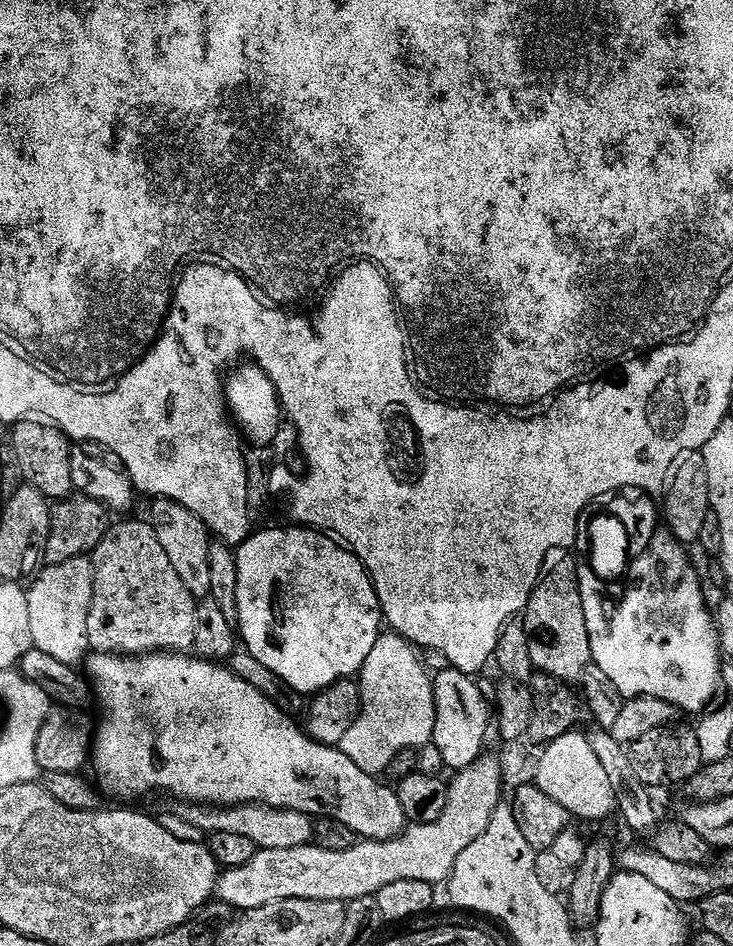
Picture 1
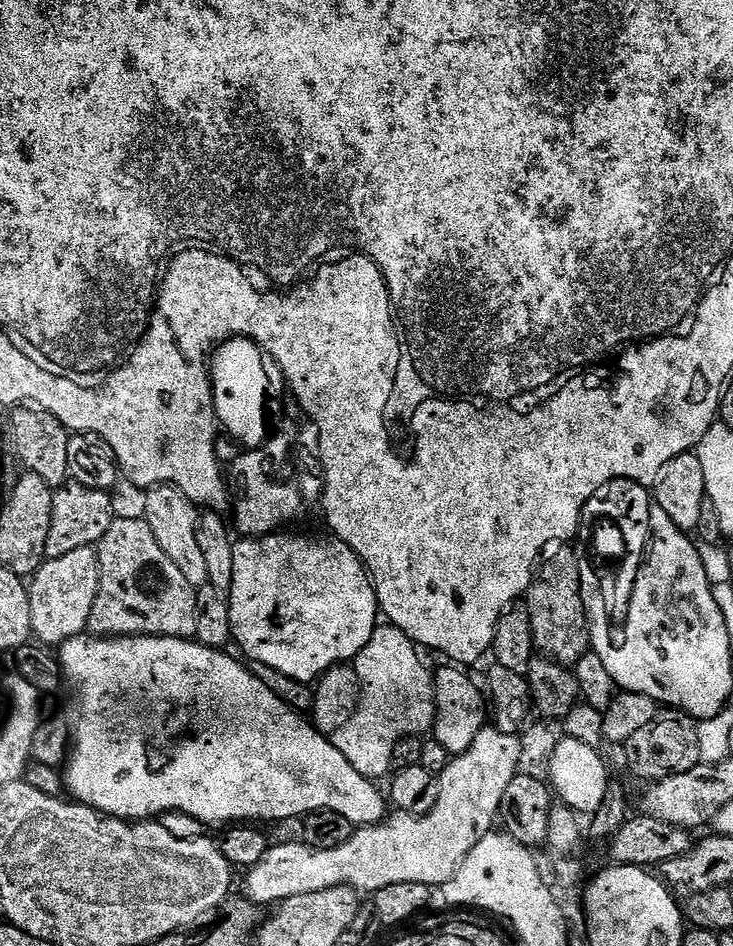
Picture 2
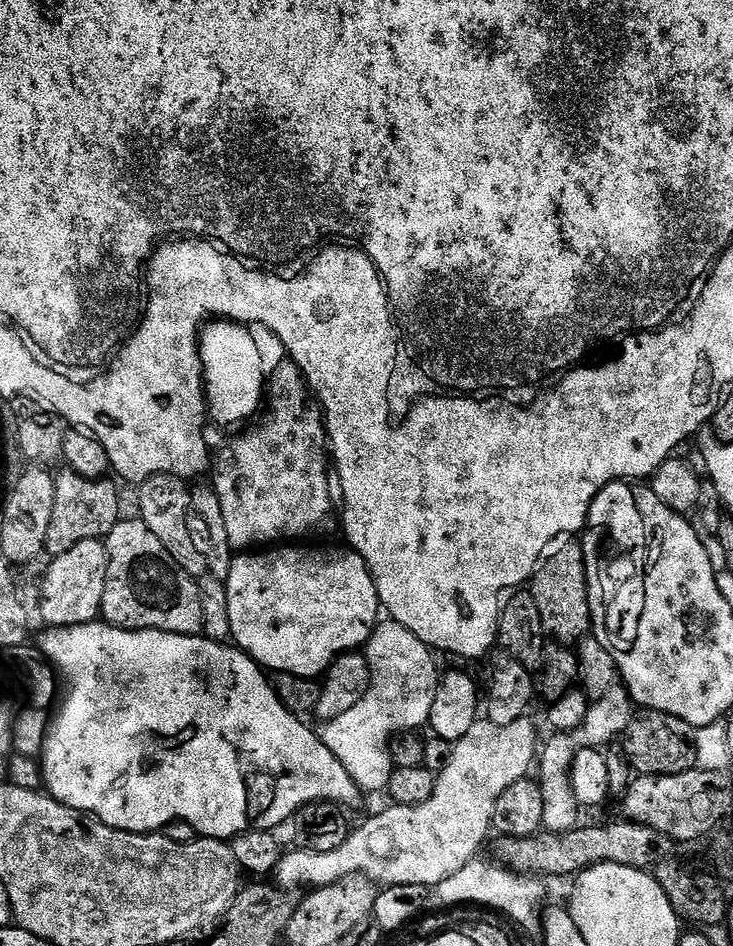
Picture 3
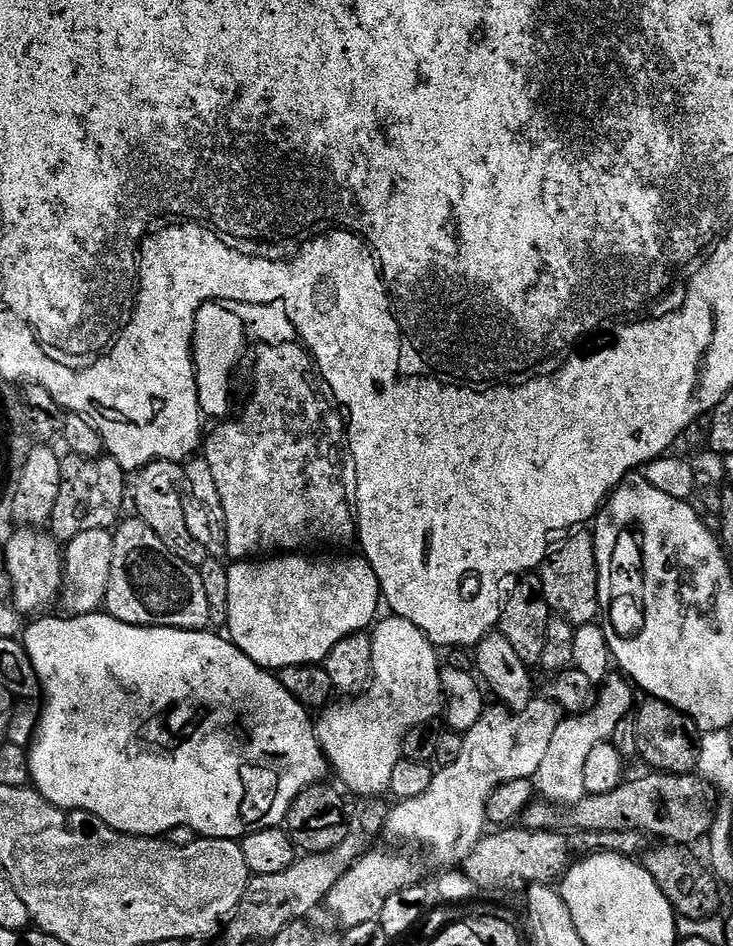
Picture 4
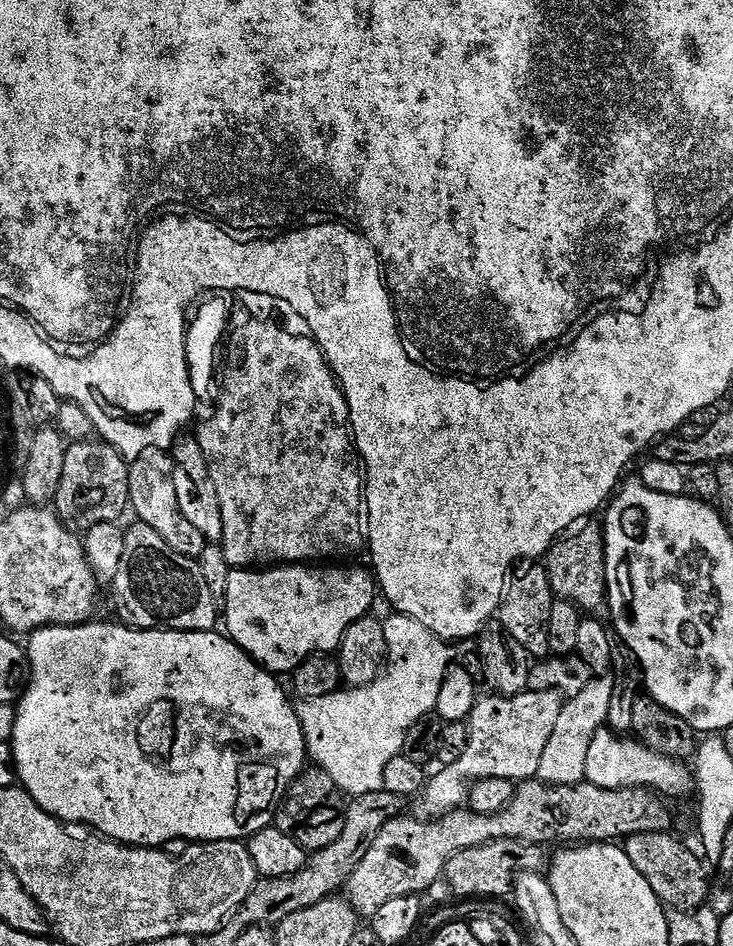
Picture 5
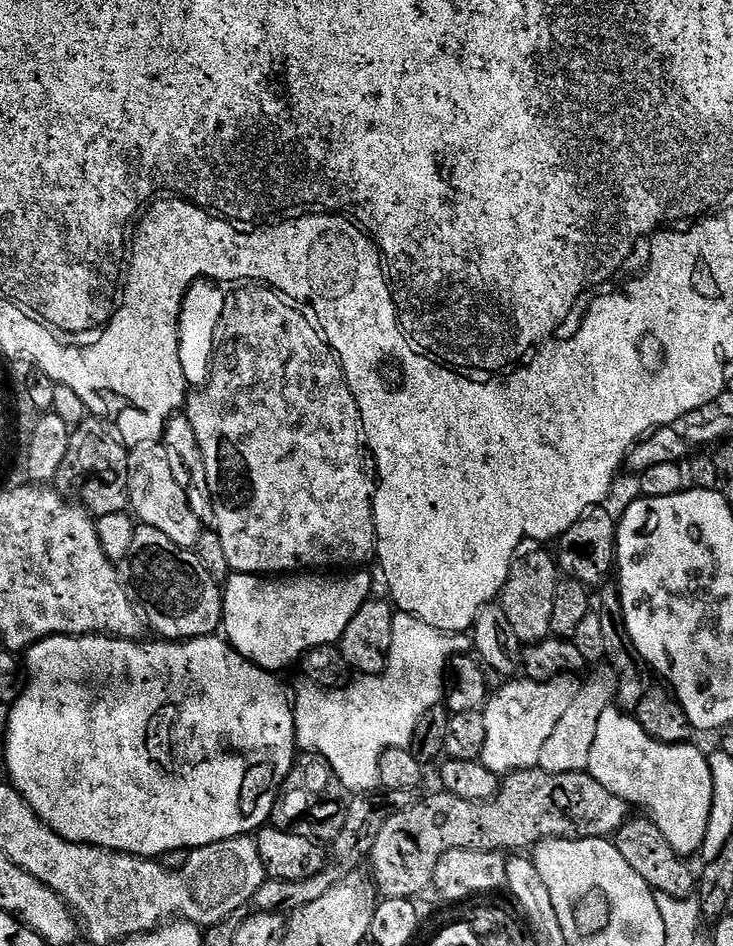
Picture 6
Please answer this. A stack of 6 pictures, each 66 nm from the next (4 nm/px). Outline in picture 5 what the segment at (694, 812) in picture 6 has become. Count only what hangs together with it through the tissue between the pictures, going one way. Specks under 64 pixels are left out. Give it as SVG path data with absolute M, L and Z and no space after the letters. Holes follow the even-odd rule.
M608 726L600 728L598 734L594 734L594 742L590 742L584 778L587 783L603 788L651 788L665 798L694 792L694 772L685 761L658 754L639 740L625 738Z

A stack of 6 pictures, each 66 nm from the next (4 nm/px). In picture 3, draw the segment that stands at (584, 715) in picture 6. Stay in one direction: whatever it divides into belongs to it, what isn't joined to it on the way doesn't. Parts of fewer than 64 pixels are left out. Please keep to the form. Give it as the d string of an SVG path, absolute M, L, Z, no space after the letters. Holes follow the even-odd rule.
M617 686L610 694L606 694L601 700L595 701L589 707L588 714L582 726L578 726L572 732L552 734L548 745L543 745L538 756L538 783L542 790L542 818L544 819L543 831L546 832L571 832L581 823L580 812L582 806L574 794L572 785L572 763L576 753L583 748L603 749L613 743L617 738L623 737L624 731L631 726L634 719L634 701L627 687Z

